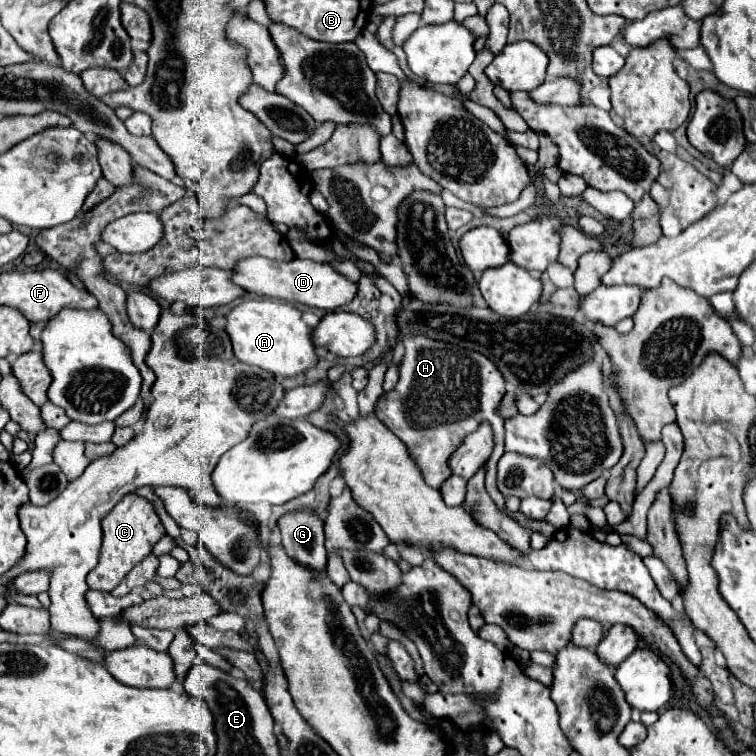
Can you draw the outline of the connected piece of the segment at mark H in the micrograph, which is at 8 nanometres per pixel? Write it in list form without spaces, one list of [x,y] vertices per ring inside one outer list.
[[[421,335],[403,337],[403,347],[405,355],[399,363],[399,383],[393,391],[383,393],[377,399],[375,415],[407,445],[427,485],[439,489],[445,479],[451,477],[451,469],[447,467],[449,455],[461,445],[467,433],[477,431],[479,423],[487,421],[495,431],[495,451],[486,464],[487,493],[505,515],[511,515],[511,519],[515,519],[527,531],[541,533],[549,539],[557,531],[551,523],[507,511],[505,497],[497,489],[497,463],[504,454],[505,437],[503,419],[497,415],[497,405],[505,395],[505,379],[499,369],[477,351],[467,351],[451,343],[421,343]]]

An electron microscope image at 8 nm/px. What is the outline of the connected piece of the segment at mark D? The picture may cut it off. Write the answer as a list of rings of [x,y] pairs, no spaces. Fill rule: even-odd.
[[[251,257],[251,259],[241,259],[233,271],[231,271],[231,281],[245,291],[269,297],[269,299],[279,299],[287,303],[303,303],[309,307],[319,307],[325,311],[333,311],[345,303],[349,303],[355,293],[357,293],[357,283],[345,279],[343,275],[335,273],[329,265],[317,263],[311,259],[293,259],[293,261],[271,261],[267,257]]]

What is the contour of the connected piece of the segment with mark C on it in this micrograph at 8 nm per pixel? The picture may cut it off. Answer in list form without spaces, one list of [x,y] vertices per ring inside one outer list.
[[[129,493],[111,509],[111,513],[103,519],[103,547],[101,547],[101,559],[99,565],[87,575],[87,585],[89,589],[99,589],[99,591],[113,591],[123,577],[139,565],[147,555],[151,555],[153,545],[165,535],[165,529],[159,521],[159,517],[153,511],[153,505],[145,501],[143,497]]]

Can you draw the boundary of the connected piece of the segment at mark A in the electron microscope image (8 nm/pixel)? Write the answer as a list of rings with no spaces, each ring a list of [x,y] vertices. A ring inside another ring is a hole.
[[[269,299],[243,301],[225,315],[225,331],[231,339],[233,353],[239,361],[261,367],[269,373],[281,373],[283,377],[295,377],[315,365],[315,347],[311,343],[311,327],[301,321],[301,311],[287,303]]]

